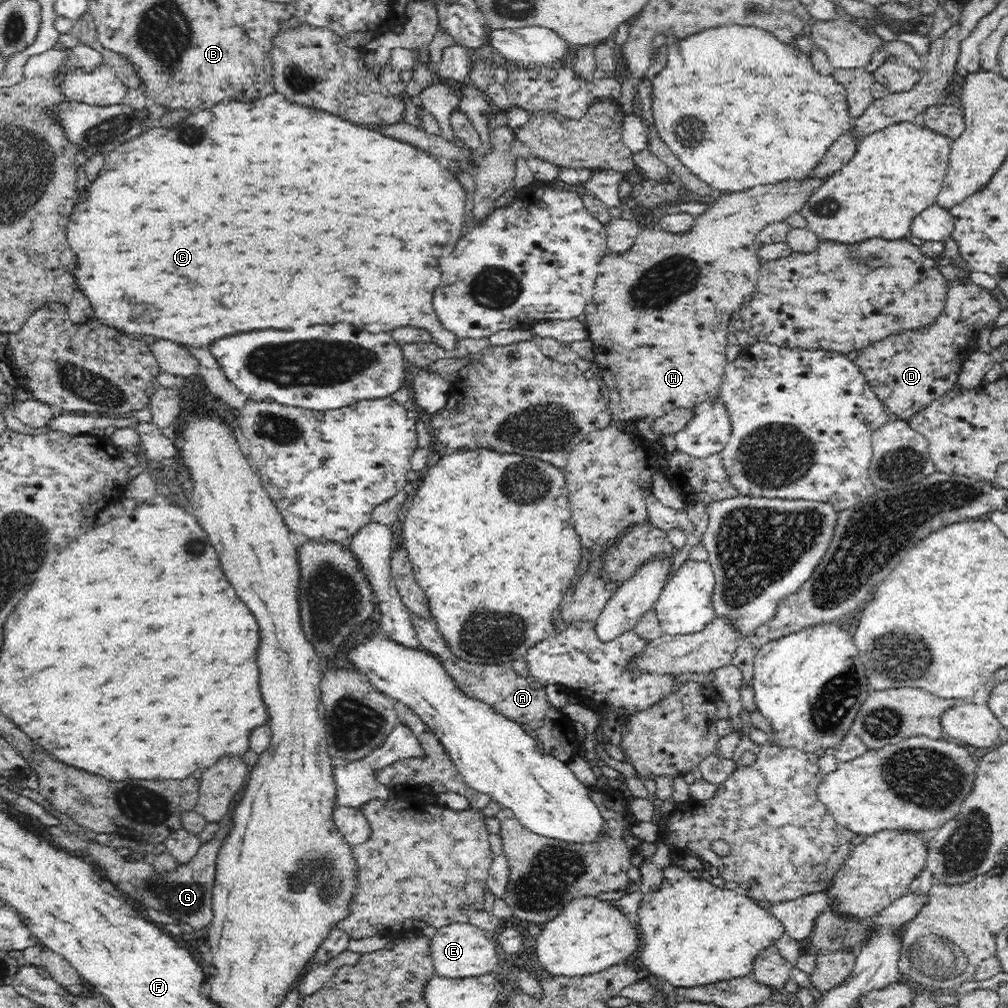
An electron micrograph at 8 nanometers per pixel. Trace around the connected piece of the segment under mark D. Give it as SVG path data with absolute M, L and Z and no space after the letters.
M968 278L950 281L945 314L937 318L932 328L905 331L874 342L858 352L855 361L868 375L878 397L891 412L906 420L958 381L963 362L970 353L978 350L979 330L1001 312L999 301L988 289L972 284Z

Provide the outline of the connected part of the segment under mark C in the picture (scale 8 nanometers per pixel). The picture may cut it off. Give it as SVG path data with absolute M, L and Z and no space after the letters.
M273 93L263 99L258 99L258 102L254 102L254 104L244 104L243 102L224 104L220 102L211 109L200 111L200 114L192 114L188 120L182 120L182 122L174 124L172 128L162 130L162 128L158 128L158 125L149 128L146 134L119 144L105 155L106 160L104 160L102 170L90 180L90 184L86 184L84 188L78 190L78 200L72 206L72 212L70 212L70 218L68 218L68 226L66 226L66 238L68 238L70 248L74 252L74 258L76 258L70 276L74 280L74 284L80 288L82 294L86 296L86 301L93 310L94 319L104 326L126 332L131 336L150 336L150 338L157 338L157 340L172 340L176 344L183 345L184 347L188 346L188 348L194 348L194 350L198 350L198 348L212 348L212 344L216 340L230 338L230 336L236 336L236 334L248 334L248 332L256 332L256 330L292 330L292 328L302 328L302 326L312 326L312 324L323 324L323 326L350 324L350 326L358 326L360 330L368 330L368 332L390 333L394 328L413 326L426 330L431 336L431 340L442 347L447 356L455 356L459 342L458 335L454 334L454 331L450 331L448 327L445 327L438 318L437 312L434 306L432 306L432 296L434 296L435 290L422 290L422 288L426 286L428 280L434 282L434 278L438 278L438 276L430 276L430 272L428 272L428 244L448 246L448 244L456 244L456 240L460 238L460 230L462 230L462 222L464 222L464 204L468 202L460 182L454 176L450 176L434 158L430 158L424 151L420 152L420 150L416 150L412 146L406 146L402 142L384 138L382 134L366 130L362 126L356 126L356 124L350 126L350 122L344 122L344 120L334 118L330 114L296 108L297 103L292 104L294 106L290 106L290 102L280 93Z

